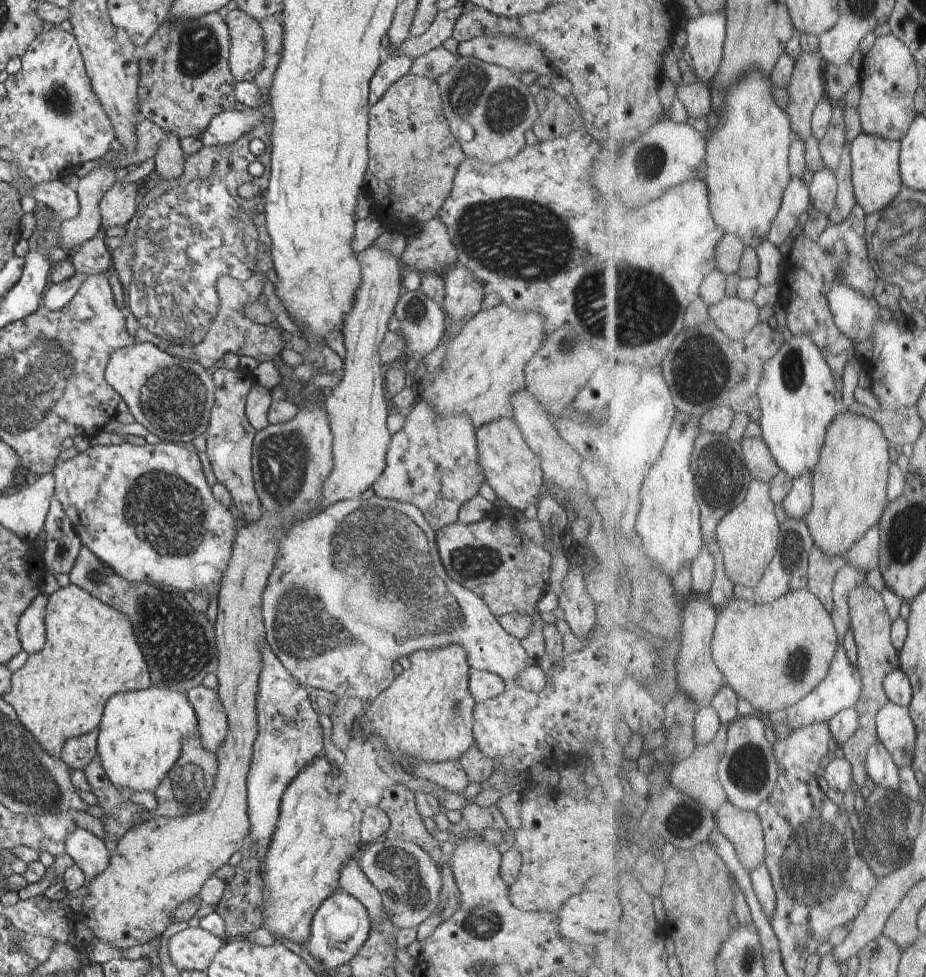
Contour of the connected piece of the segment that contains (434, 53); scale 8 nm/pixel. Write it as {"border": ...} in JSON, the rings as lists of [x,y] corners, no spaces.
{"border":[[[438,45],[428,53],[416,57],[409,72],[435,81],[441,74],[448,72],[458,59],[459,54],[450,52],[444,45]]]}

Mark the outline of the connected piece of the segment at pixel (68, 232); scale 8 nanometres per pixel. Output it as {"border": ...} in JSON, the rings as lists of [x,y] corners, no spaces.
{"border":[[[111,166],[96,168],[75,182],[80,212],[73,219],[61,220],[58,247],[75,250],[102,232],[100,201],[115,183],[115,169]]]}

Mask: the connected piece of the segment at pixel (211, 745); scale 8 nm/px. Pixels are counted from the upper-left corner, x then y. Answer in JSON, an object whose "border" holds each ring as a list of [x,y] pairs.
{"border":[[[198,685],[190,689],[187,699],[196,713],[203,747],[216,754],[228,731],[227,714],[216,690]]]}

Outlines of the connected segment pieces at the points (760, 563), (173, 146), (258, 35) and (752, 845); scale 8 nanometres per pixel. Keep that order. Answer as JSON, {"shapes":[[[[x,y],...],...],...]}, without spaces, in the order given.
{"shapes":[[[[755,479],[748,498],[720,523],[718,536],[725,554],[727,571],[738,585],[756,588],[779,555],[783,524],[778,520],[776,506],[778,504],[773,497],[772,483]]],[[[166,134],[166,139],[155,155],[155,170],[161,180],[176,180],[185,171],[185,158],[182,156],[179,139]]],[[[232,9],[225,16],[231,42],[229,67],[236,82],[253,81],[265,59],[260,22],[247,12]]],[[[728,802],[716,815],[721,832],[734,843],[746,870],[751,873],[764,866],[768,848],[761,814]]]]}

